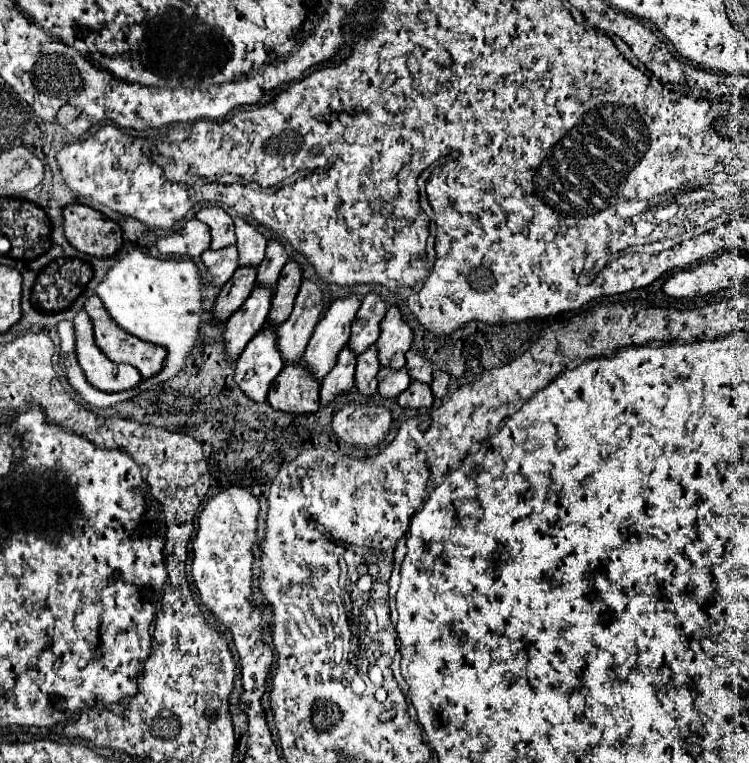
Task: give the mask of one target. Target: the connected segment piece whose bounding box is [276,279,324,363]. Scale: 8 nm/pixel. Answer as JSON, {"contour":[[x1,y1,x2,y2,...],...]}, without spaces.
{"contour":[[304,279,302,287,296,295,294,311,276,329,278,349,284,357,284,361,298,363,302,359,306,343,312,337,316,323,320,321,322,309,324,309,324,293,320,291,320,287,314,281]]}

